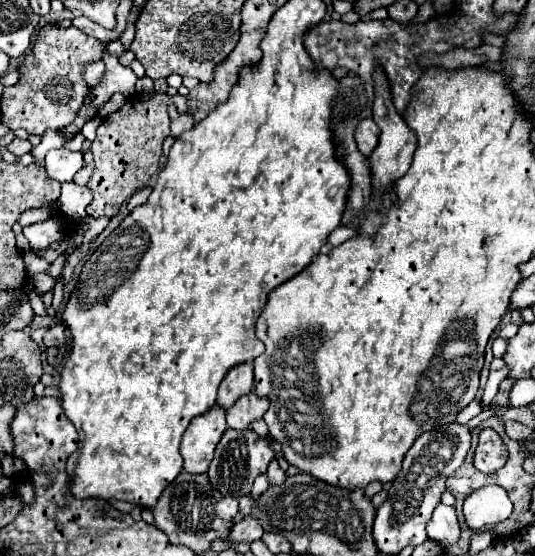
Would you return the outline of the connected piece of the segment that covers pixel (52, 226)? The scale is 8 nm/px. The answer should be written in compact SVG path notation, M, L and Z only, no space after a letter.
M46 219L42 223L34 223L24 227L24 237L28 239L30 247L40 253L48 249L54 241L62 239L62 221L58 219Z

